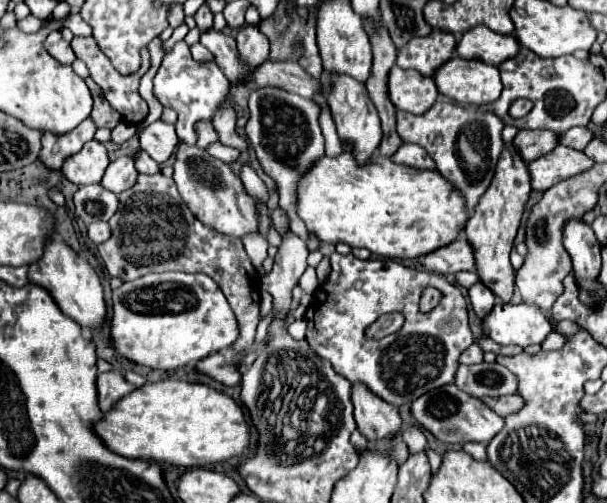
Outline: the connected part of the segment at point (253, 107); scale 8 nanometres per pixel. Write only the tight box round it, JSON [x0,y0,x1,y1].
[245,86,325,250]

